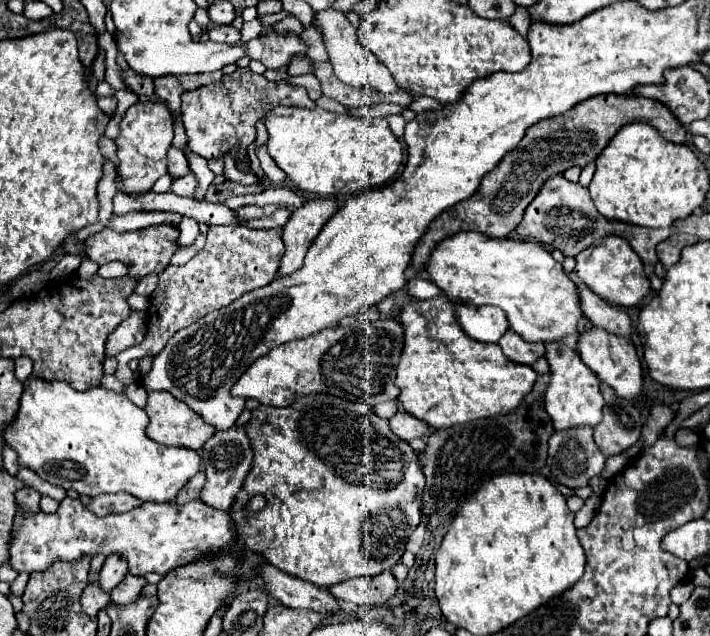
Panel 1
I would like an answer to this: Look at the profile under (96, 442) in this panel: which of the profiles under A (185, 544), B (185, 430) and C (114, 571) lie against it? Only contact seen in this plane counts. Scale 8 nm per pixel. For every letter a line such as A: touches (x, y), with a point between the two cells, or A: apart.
A: touches (158, 502)
B: touches (163, 443)
C: apart

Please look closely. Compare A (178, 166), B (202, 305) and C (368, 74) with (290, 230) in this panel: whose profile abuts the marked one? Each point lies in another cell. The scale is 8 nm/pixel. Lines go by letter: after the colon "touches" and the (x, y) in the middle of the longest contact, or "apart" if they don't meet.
A: apart
B: touches (283, 253)
C: apart

